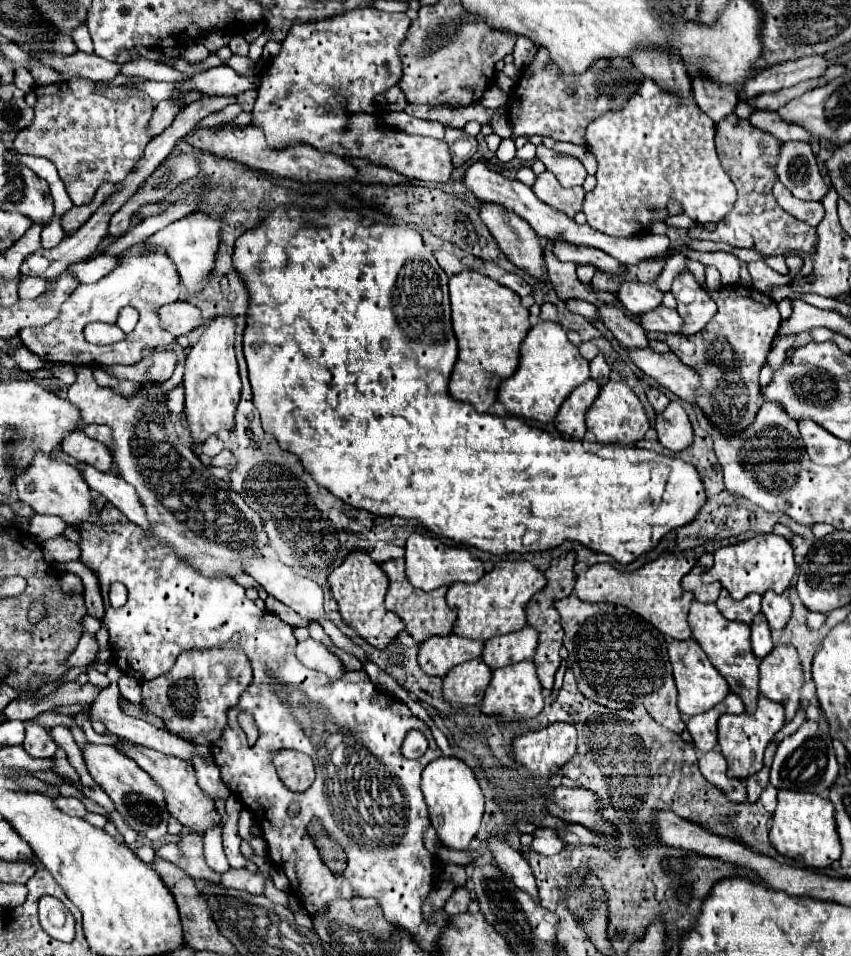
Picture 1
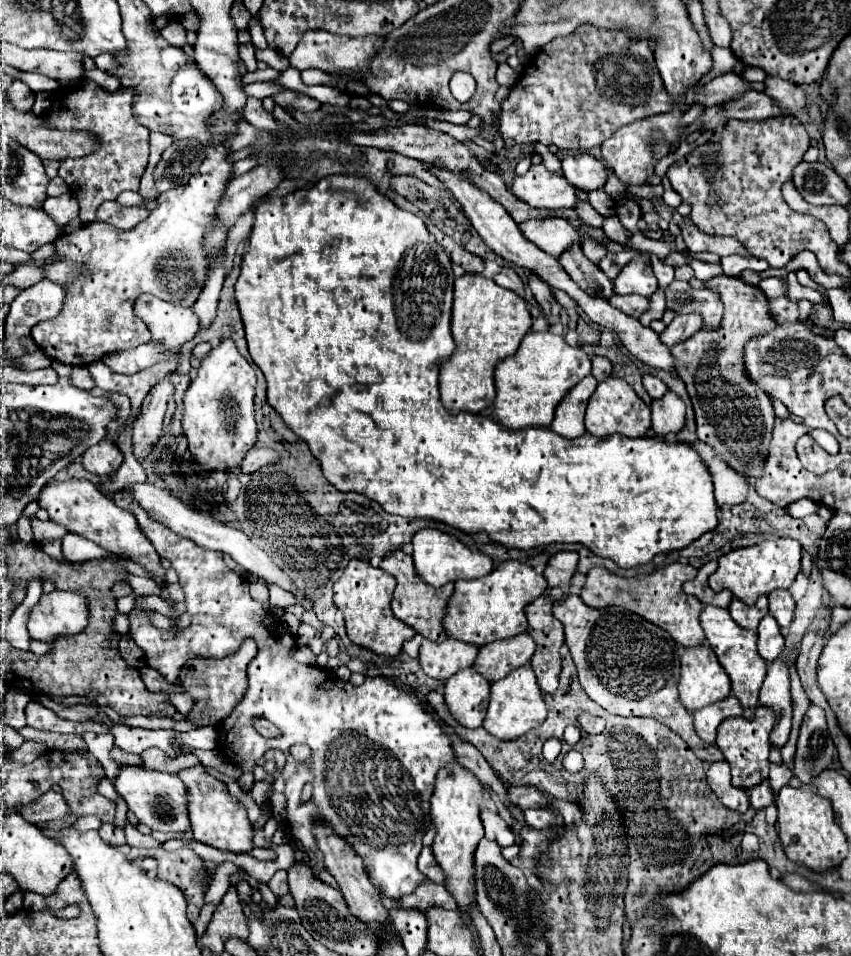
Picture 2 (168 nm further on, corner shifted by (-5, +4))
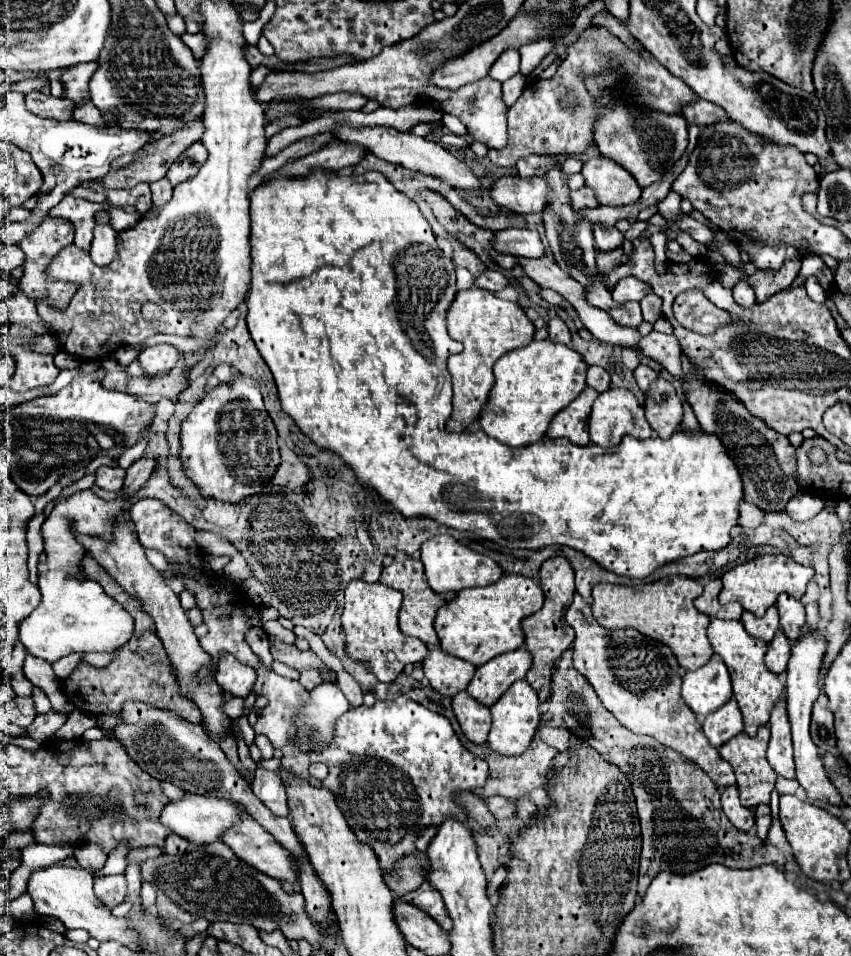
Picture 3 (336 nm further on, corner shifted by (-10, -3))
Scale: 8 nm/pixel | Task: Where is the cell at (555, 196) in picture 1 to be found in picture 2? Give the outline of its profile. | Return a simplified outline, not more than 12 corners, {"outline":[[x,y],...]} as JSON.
{"outline":[[531,165],[513,179],[511,193],[529,207],[571,209],[575,187]]}

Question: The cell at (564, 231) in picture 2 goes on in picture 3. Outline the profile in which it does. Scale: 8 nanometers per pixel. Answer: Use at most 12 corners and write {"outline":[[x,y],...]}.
{"outline":[[536,228],[496,232],[498,252],[542,258],[546,254]]}

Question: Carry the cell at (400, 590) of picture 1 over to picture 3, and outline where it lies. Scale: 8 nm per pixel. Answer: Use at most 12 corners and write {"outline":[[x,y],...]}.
{"outline":[[420,560],[384,566],[380,582],[404,594],[402,634],[438,648],[434,618],[446,598]]}

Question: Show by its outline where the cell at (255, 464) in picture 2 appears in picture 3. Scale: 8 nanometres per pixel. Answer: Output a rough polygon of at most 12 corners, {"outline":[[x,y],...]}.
{"outline":[[282,462],[270,484],[290,490],[310,480],[306,464]]}

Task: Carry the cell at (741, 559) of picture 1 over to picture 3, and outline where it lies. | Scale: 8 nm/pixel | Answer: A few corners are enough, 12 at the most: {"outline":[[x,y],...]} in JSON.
{"outline":[[786,554],[726,570],[722,604],[762,616],[782,592],[800,600],[814,574]]}

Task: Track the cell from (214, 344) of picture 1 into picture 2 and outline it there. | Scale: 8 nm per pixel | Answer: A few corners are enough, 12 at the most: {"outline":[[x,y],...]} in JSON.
{"outline":[[225,339],[183,395],[203,471],[257,443],[255,369]]}

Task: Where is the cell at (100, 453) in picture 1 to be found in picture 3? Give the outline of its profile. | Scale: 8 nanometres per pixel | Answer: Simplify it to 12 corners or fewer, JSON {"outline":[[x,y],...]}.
{"outline":[[100,466],[96,484],[104,490],[120,492],[126,470]]}

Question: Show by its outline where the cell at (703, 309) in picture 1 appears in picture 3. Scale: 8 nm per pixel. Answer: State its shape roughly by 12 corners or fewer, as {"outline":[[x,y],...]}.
{"outline":[[652,330],[640,340],[644,356],[682,378],[678,338]]}

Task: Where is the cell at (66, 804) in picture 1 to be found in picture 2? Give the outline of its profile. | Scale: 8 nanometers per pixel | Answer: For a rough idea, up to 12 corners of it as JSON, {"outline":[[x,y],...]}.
{"outline":[[53,791],[17,807],[33,825],[69,815],[63,795]]}

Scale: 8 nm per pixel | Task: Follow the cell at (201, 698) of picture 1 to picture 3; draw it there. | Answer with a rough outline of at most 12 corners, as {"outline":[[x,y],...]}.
{"outline":[[224,652],[214,678],[224,692],[248,698],[256,670]]}

